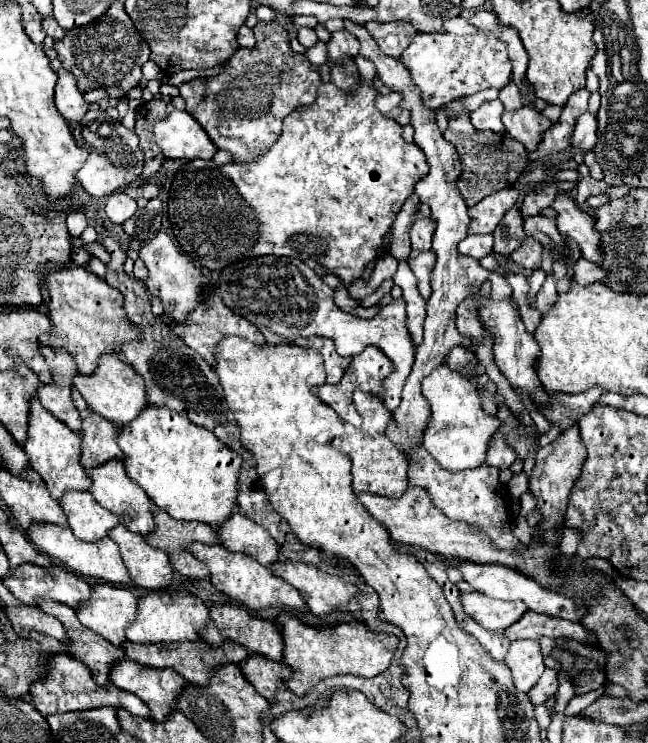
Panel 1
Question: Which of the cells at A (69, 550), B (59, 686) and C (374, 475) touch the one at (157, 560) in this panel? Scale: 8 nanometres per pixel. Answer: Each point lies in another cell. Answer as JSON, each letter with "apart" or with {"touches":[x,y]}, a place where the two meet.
{"A":{"touches":[121,558]},"B":"apart","C":"apart"}

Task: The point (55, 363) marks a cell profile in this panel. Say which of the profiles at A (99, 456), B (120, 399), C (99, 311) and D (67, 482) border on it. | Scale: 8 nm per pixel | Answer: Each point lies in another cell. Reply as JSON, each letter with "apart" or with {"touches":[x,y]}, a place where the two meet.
{"A":{"touches":[76,409]},"B":{"touches":[72,379]},"C":{"touches":[66,351]},"D":{"touches":[55,417]}}

